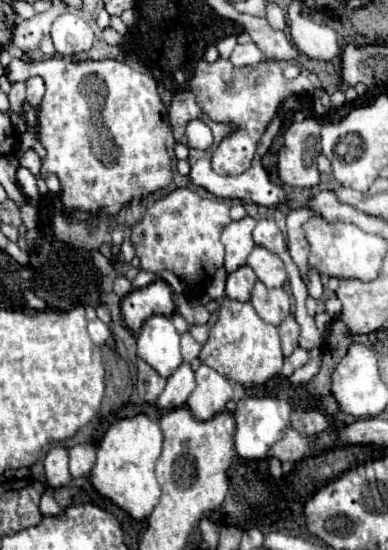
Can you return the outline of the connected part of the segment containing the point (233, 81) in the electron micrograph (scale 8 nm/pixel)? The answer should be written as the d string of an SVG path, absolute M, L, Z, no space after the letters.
M217 59L215 63L199 61L195 75L191 79L191 91L195 91L199 105L209 113L213 121L231 121L241 129L235 135L225 137L219 147L213 151L213 171L219 175L239 175L247 171L251 159L257 151L259 137L267 129L269 121L275 117L283 99L303 93L305 87L311 87L311 81L305 75L297 79L285 79L283 67L277 61L259 61L249 67L233 67L231 61Z

